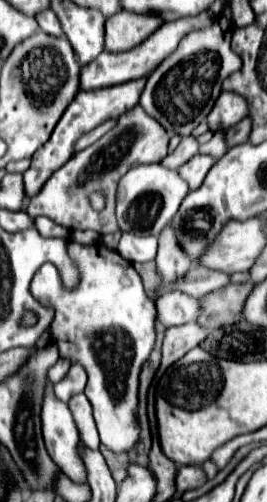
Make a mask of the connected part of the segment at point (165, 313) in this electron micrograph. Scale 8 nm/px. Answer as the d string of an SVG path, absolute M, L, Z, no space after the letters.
M175 291L159 297L155 301L155 309L157 309L157 321L165 327L173 327L195 321L201 313L201 301Z

